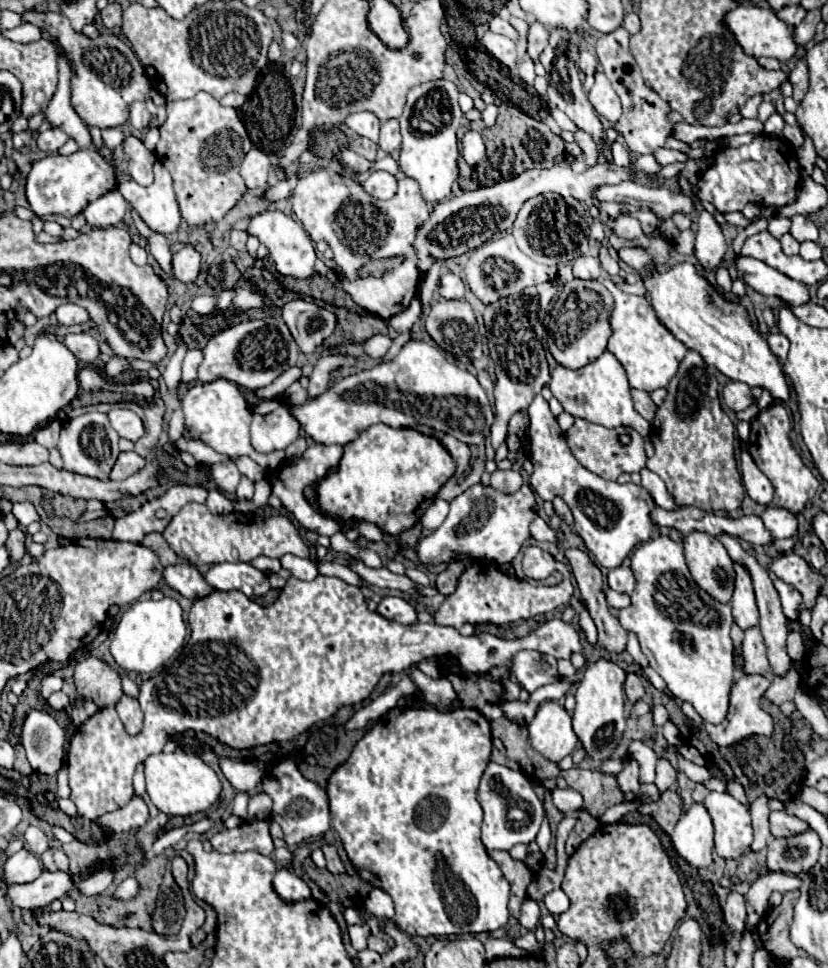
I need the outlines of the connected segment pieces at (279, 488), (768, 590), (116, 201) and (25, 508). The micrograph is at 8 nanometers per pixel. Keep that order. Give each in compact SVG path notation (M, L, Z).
M315 443L315 445L309 445L309 449L307 449L301 457L297 457L297 459L285 463L279 471L275 471L275 473L269 475L273 493L281 499L283 507L285 507L287 511L291 511L291 513L295 515L295 519L297 519L307 531L315 531L315 533L319 533L319 535L335 535L335 533L341 531L341 523L339 523L337 519L333 519L333 517L329 517L329 515L319 513L317 509L313 509L304 497L305 486L314 485L325 478L331 469L339 465L339 459L341 459L341 457L343 457L343 447L341 447L341 445L329 445L329 447L325 447L325 445Z
M727 533L717 535L717 539L723 543L723 547L727 549L729 557L733 559L733 563L739 563L739 565L745 567L745 569L749 571L749 575L751 575L751 581L753 581L753 587L755 587L755 597L757 597L757 607L759 607L759 615L761 615L759 629L761 629L761 635L763 635L765 645L767 645L767 655L769 655L769 663L771 663L771 673L773 673L773 675L783 675L783 673L787 673L787 669L789 669L789 665L791 665L791 659L789 659L789 655L787 655L787 651L785 651L785 639L787 639L787 633L789 633L789 621L787 621L787 617L783 615L781 601L779 601L779 593L777 593L777 589L773 587L773 583L771 583L771 579L769 579L769 575L767 575L767 569L765 569L763 565L759 565L759 561L757 561L751 553L747 553L747 551L741 547L739 539L735 539L735 537L727 535Z
M117 189L101 195L97 201L93 201L85 211L85 219L93 227L111 227L123 221L125 211L127 211L127 201L123 195L119 195Z
M29 501L13 503L13 515L17 517L19 525L23 525L23 527L27 527L27 525L33 523L33 521L39 521L39 515L37 515L33 503L29 503Z

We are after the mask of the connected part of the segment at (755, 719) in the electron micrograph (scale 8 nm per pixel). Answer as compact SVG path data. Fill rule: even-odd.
M745 675L743 679L739 679L733 689L731 689L731 703L729 703L729 713L725 717L723 723L719 725L711 725L711 723L703 723L709 737L719 745L719 747L729 747L741 739L747 739L749 735L771 735L773 733L773 719L759 707L759 699L763 697L763 693L769 687L769 679L761 677L761 675Z

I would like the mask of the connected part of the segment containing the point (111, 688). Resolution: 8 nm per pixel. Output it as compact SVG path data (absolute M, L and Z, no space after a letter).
M87 657L75 667L75 687L79 695L95 701L99 707L109 707L123 695L119 673L99 657Z

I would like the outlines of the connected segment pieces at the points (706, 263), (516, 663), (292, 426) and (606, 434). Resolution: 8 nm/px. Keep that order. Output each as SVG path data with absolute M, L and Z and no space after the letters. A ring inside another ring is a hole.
M701 211L697 221L697 241L695 241L695 255L703 267L717 269L723 261L727 251L727 241L723 237L721 225L715 217L707 211Z
M519 651L513 659L511 673L515 673L517 681L529 693L561 679L557 671L557 659L539 651Z
M263 401L253 409L251 445L259 453L287 449L299 437L299 423L281 401Z
M575 419L575 425L565 433L565 439L567 439L567 445L571 447L571 453L583 467L607 481L617 481L617 477L621 473L641 471L647 461L645 449L643 449L643 437L631 427L607 429L603 425L595 425L587 419Z

